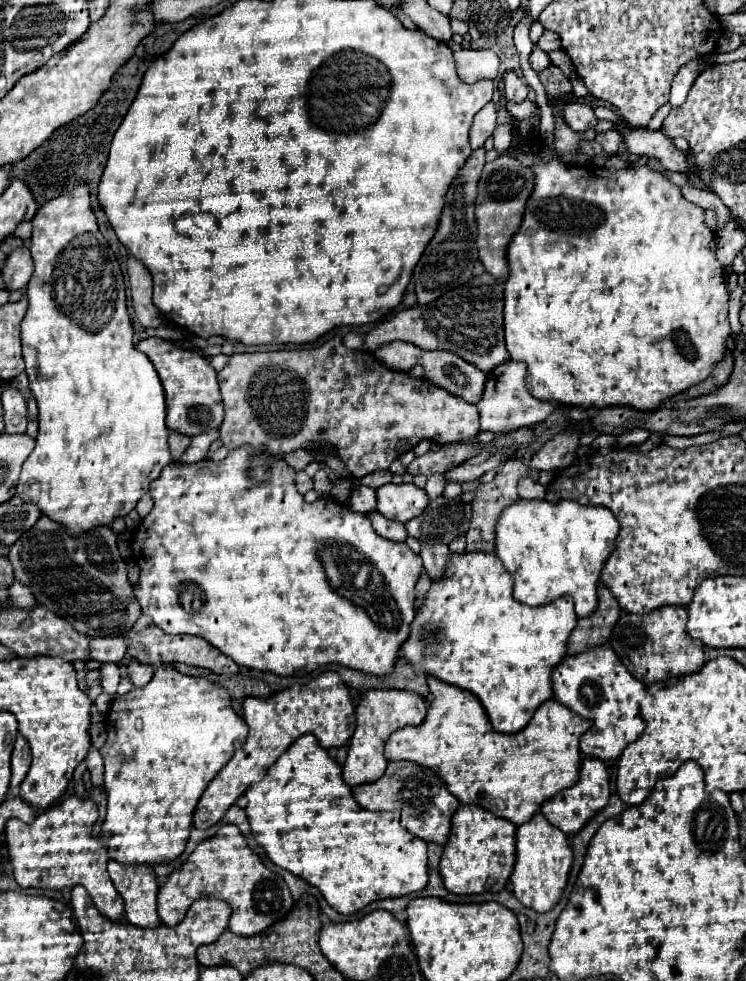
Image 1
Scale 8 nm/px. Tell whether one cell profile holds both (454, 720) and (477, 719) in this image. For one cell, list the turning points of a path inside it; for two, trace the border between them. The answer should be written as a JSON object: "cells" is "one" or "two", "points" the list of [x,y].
{"cells":"one","points":[[464,718]]}

